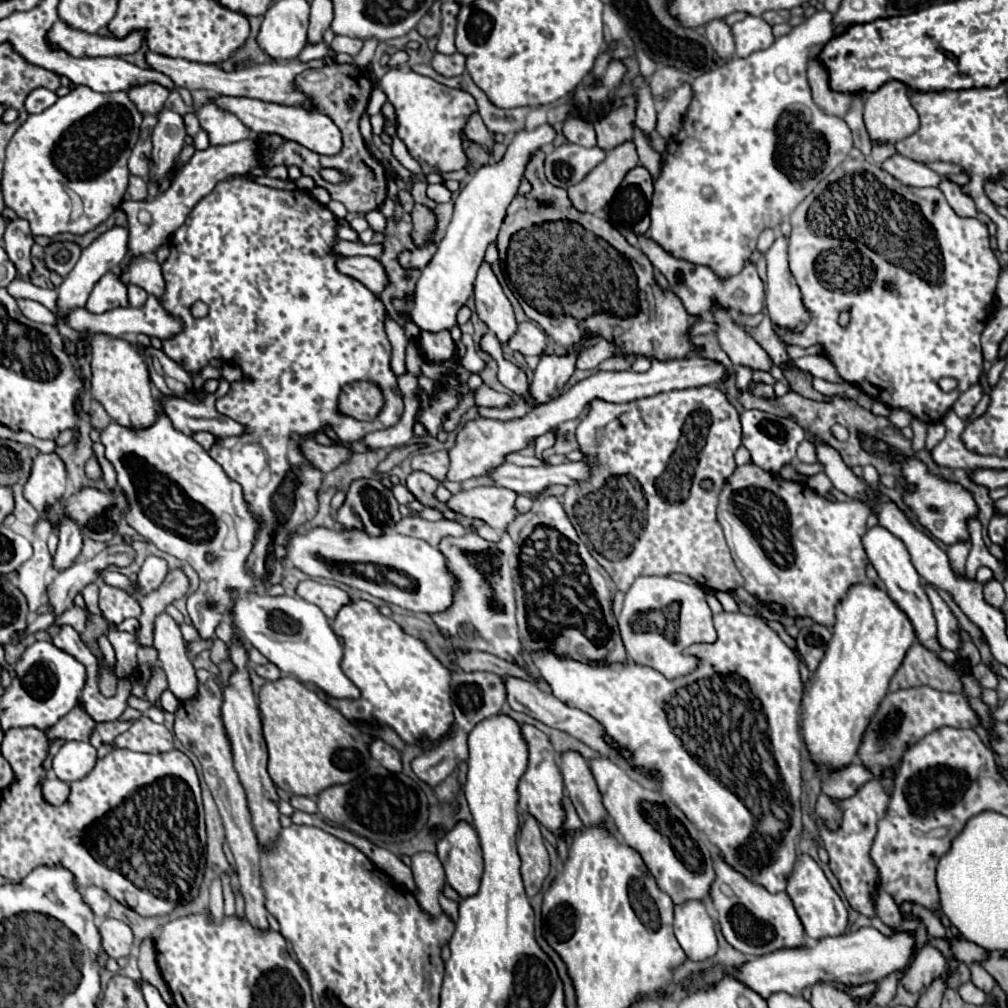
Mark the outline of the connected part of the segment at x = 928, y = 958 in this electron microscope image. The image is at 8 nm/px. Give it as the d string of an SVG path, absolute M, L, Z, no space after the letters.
M924 946L912 966L906 970L900 984L904 984L910 992L920 992L922 988L928 988L934 978L944 974L946 970L946 958L944 954L934 946Z

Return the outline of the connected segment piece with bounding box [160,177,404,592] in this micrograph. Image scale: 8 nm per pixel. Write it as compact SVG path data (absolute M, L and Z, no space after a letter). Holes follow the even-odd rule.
M235 177L231 180L224 180L218 183L218 186L208 196L204 196L194 206L194 210L188 214L186 222L174 232L172 246L170 246L170 256L162 264L162 272L164 272L164 280L166 280L166 294L164 294L164 298L160 302L162 302L162 306L168 312L180 316L182 322L184 322L184 330L178 336L174 336L170 340L164 340L164 354L170 356L172 360L176 360L190 374L198 372L212 358L220 358L224 362L230 362L230 364L240 366L244 370L244 374L248 374L252 378L252 382L232 382L230 392L216 401L216 410L220 414L230 416L232 420L238 420L240 424L246 424L246 434L242 434L238 438L216 440L216 444L212 446L212 458L224 468L224 472L234 482L238 482L242 486L244 496L250 502L250 510L262 520L262 528L260 528L258 538L254 542L254 550L252 550L252 554L248 558L248 566L254 570L254 574L258 578L262 578L262 586L260 588L264 588L264 592L266 592L266 588L270 588L272 584L278 584L282 580L282 572L286 568L286 546L284 546L286 540L306 520L310 520L316 514L316 510L318 510L318 490L322 486L322 474L300 454L298 440L310 438L312 432L322 430L326 424L330 424L334 428L336 436L342 438L342 442L356 442L356 440L362 440L368 432L390 428L390 426L398 424L398 420L400 420L400 416L404 412L402 398L394 390L396 388L396 376L390 370L390 342L388 342L386 332L384 332L384 312L386 312L386 308L384 308L384 304L364 284L360 284L358 280L354 280L350 276L344 276L344 274L340 274L336 270L336 258L330 256L330 248L332 248L332 244L336 244L336 228L338 228L338 224L336 224L334 214L326 206L318 204L310 194L274 190L274 188L262 186L262 184L254 181ZM198 300L202 300L210 308L208 310L208 316L204 316L204 318L194 318L190 314L190 306L194 302L198 302ZM358 380L366 380L366 382L376 384L380 388L382 396L384 396L384 408L378 412L378 416L374 418L372 424L346 418L346 416L342 416L338 412L338 394L340 394L340 388L344 384L348 384L348 382L358 382Z

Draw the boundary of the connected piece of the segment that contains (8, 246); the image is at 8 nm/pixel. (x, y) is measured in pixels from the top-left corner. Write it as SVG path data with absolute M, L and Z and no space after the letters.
M10 220L6 226L4 242L6 242L4 250L6 250L8 258L12 260L12 264L16 266L18 278L30 280L30 274L34 272L30 248L32 248L34 240L32 240L32 232L30 232L30 226L26 224L26 220Z

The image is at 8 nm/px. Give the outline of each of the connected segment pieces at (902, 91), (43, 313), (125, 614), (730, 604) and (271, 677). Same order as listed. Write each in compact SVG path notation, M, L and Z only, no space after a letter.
M890 80L884 86L880 86L876 92L868 94L866 102L864 102L864 124L870 134L870 140L878 146L896 144L898 140L912 136L918 130L918 114L910 104L908 88L902 82Z
M16 300L16 302L18 302L20 312L22 312L26 318L30 318L30 320L34 320L34 322L44 322L44 324L54 324L54 322L56 322L54 314L52 314L46 306L38 304L36 300Z
M100 584L98 606L108 624L120 624L126 618L138 618L142 612L140 604L130 594L106 584Z
M716 592L715 597L718 599L723 609L727 612L739 611L739 606L730 593Z
M274 664L256 666L254 670L256 670L256 674L258 674L258 676L262 676L262 678L264 678L264 680L268 680L268 682L274 682L274 680L278 680L278 678L280 678L280 670L278 670Z

